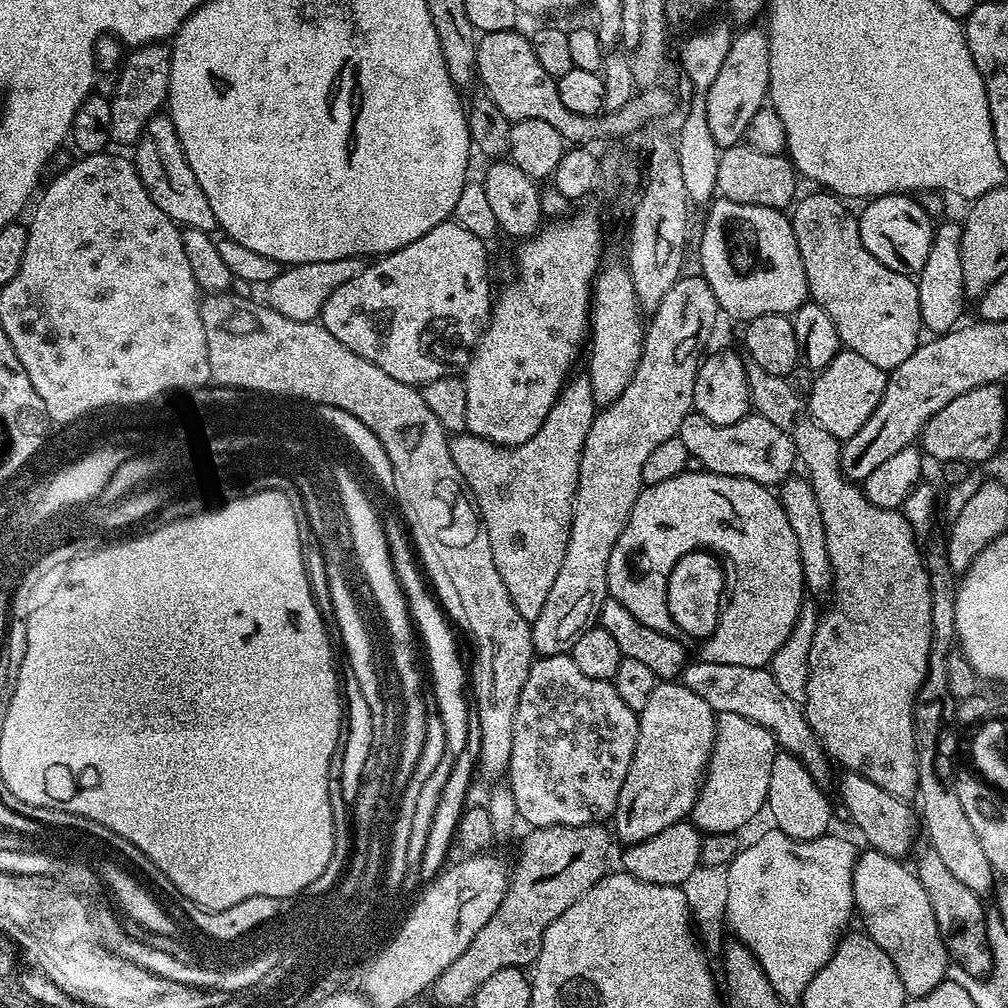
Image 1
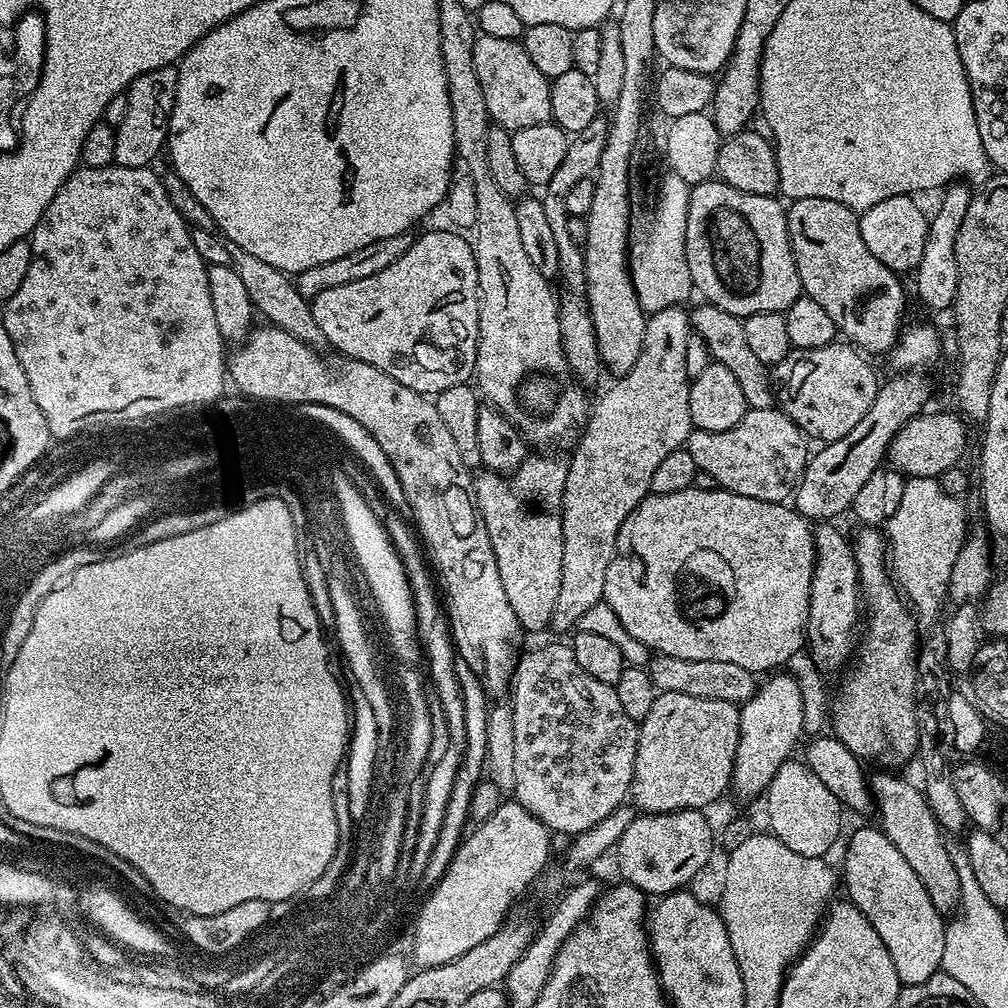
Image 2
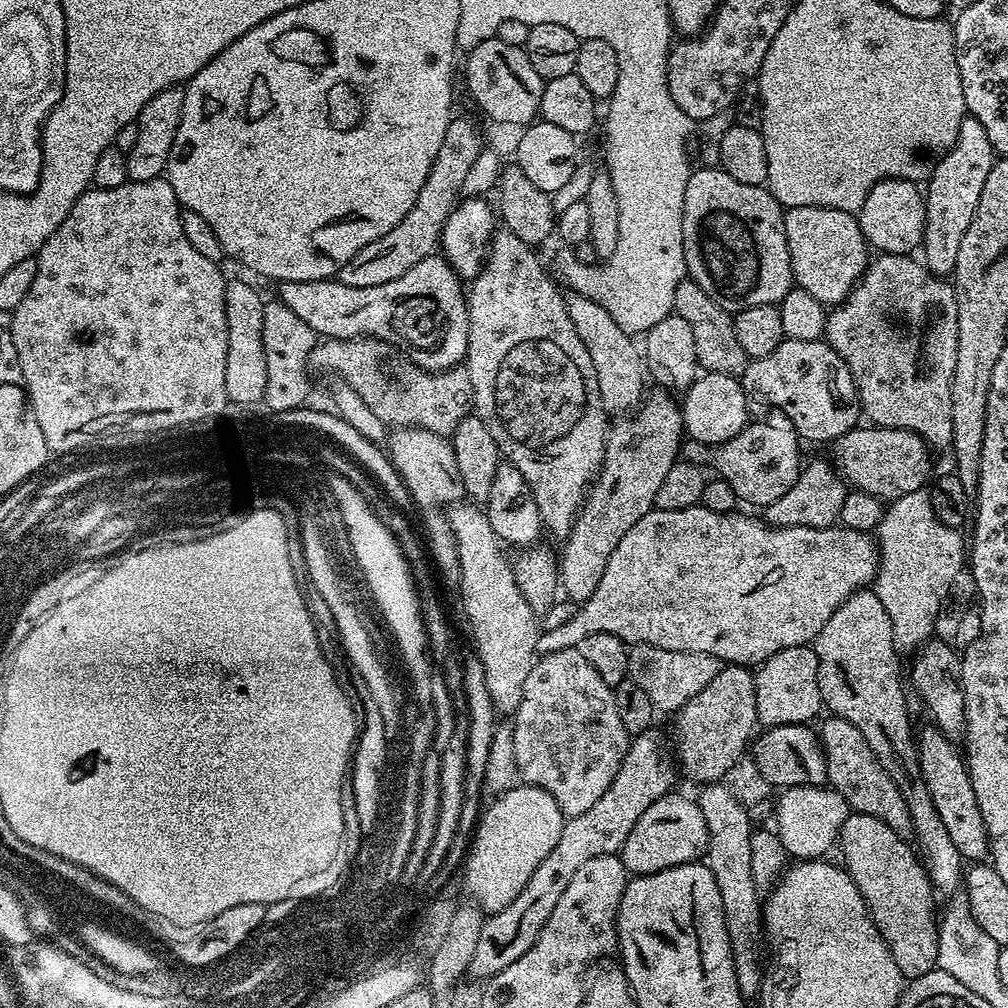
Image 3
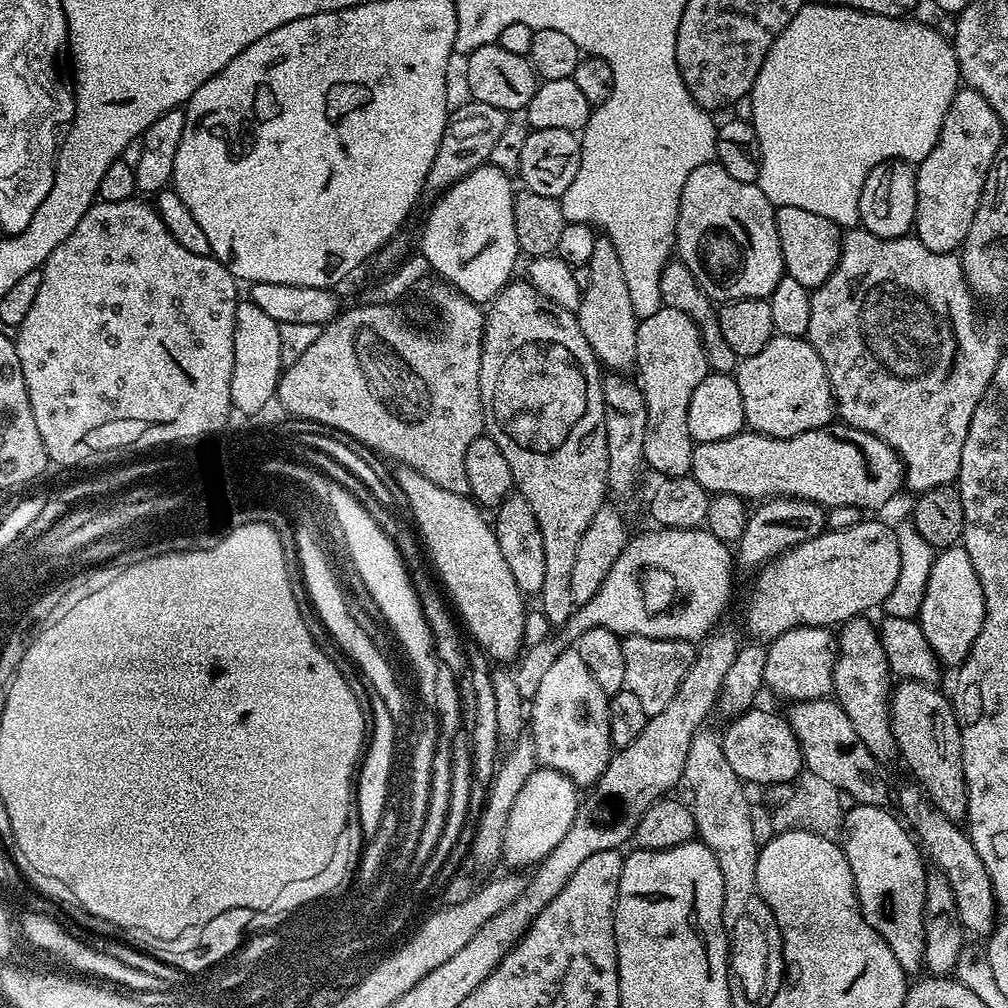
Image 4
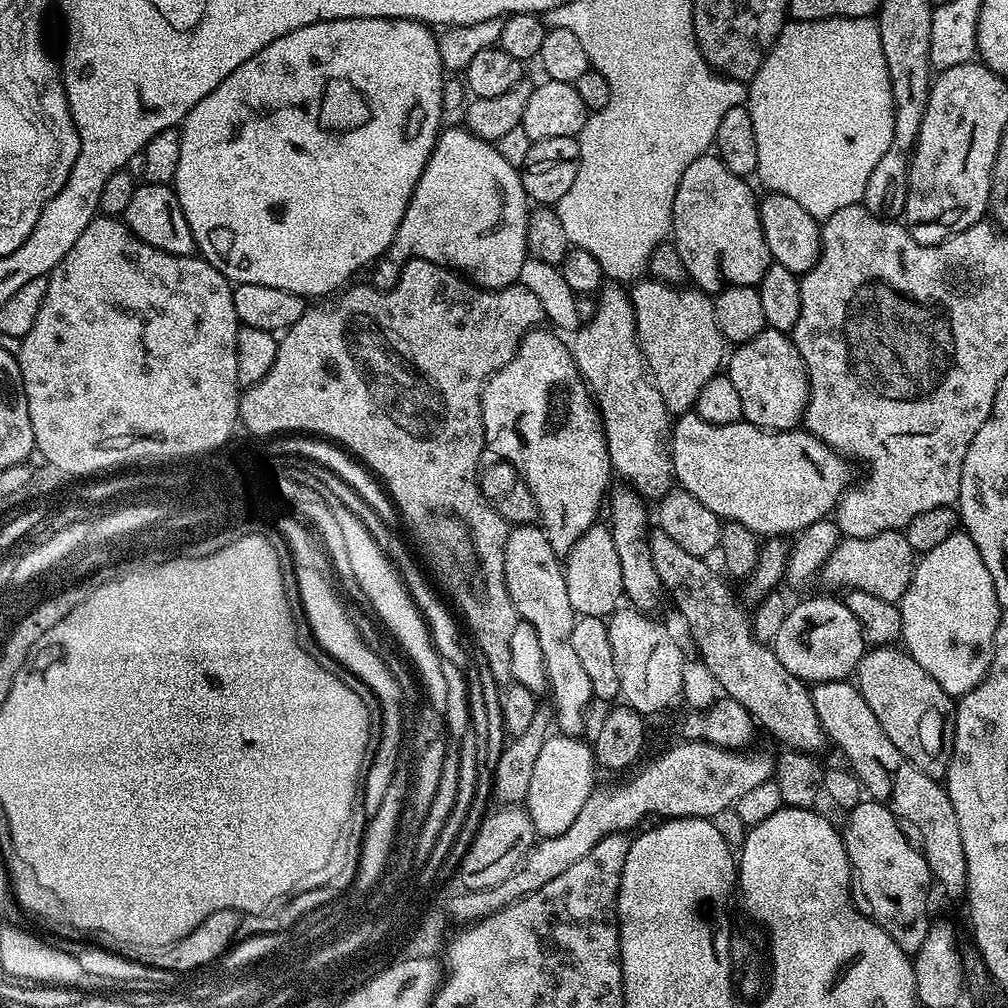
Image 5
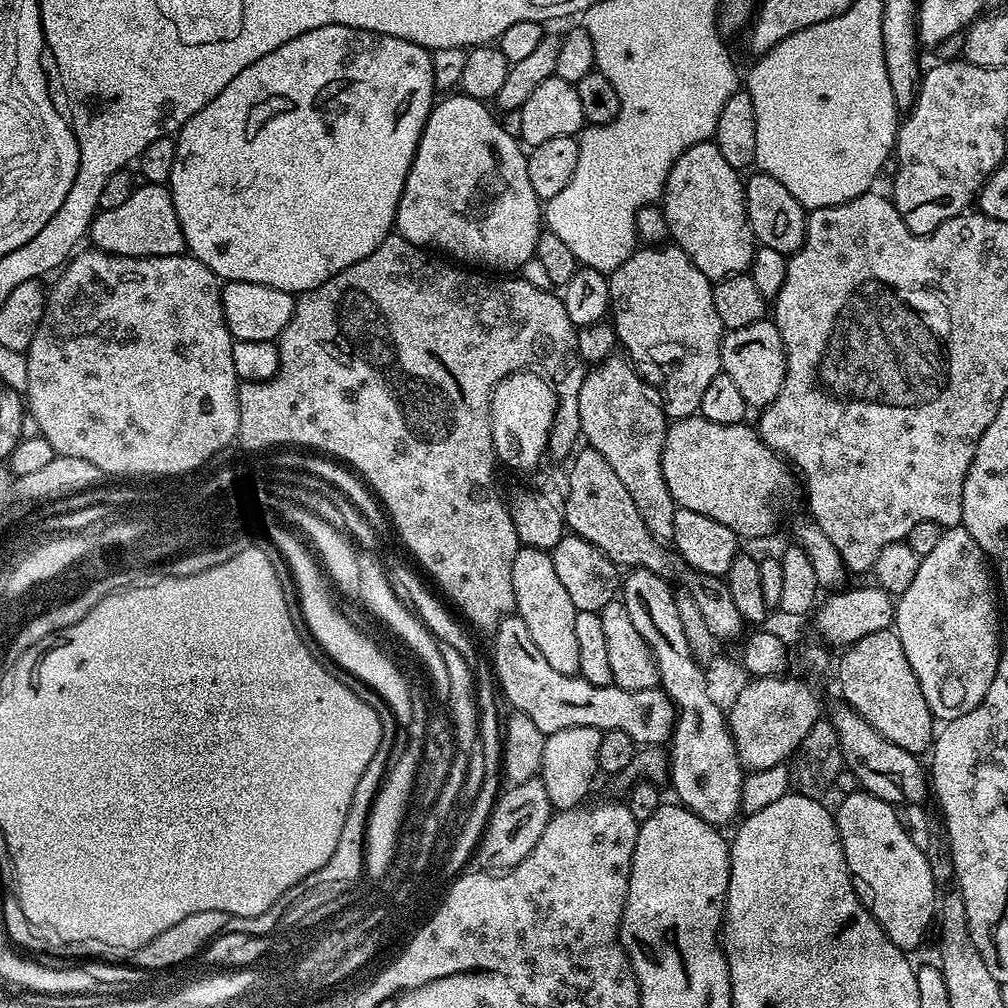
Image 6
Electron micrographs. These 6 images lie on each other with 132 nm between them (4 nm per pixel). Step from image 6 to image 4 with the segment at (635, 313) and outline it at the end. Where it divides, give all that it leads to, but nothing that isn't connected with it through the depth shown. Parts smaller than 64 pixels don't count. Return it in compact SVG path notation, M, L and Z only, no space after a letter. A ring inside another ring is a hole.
M663 306L654 314L643 317L636 326L635 371L640 371L638 383L646 398L646 438L644 464L661 477L686 476L692 470L694 441L686 426L687 403L672 392L664 392L664 384L680 384L688 376L688 364L707 365L700 328L682 310Z

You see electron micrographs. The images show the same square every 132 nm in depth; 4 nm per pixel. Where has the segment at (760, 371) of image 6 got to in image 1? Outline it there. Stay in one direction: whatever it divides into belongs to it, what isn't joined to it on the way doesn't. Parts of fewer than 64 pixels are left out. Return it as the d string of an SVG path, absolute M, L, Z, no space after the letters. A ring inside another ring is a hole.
M841 350L825 368L819 369L817 376L820 377L813 382L812 393L806 396L808 413L816 419L818 426L822 426L822 430L830 430L836 440L849 440L862 430L862 426L866 426L866 418L870 418L878 402L882 402L888 381L885 369L873 366L858 354Z

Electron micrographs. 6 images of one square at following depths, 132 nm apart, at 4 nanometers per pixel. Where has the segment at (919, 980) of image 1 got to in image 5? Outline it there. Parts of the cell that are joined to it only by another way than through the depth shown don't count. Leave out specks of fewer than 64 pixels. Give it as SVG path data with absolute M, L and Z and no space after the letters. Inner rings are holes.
M864 798L847 813L848 821L842 824L844 849L848 855L848 865L852 867L852 879L855 887L864 895L863 907L874 923L882 926L890 938L904 952L914 954L922 946L928 933L928 891L934 888L932 872L924 860L923 851L915 843L908 841L903 832L901 821L894 815L887 803L876 798Z

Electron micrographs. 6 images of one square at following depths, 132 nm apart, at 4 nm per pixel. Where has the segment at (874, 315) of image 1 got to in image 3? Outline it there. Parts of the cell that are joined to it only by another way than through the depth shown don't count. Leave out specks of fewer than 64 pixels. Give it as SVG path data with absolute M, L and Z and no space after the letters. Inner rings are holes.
M798 206L785 211L784 225L793 281L825 306L842 303L870 263L870 245L862 234L859 219L846 210Z

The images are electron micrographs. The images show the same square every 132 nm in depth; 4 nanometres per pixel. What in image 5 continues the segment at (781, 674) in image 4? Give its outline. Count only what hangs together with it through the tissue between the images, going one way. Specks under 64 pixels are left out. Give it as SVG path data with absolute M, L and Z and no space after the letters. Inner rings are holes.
M812 596L801 604L793 603L776 637L770 643L778 662L790 670L790 674L809 685L835 680L847 680L855 673L866 651L864 631L850 614L843 599L832 596Z

